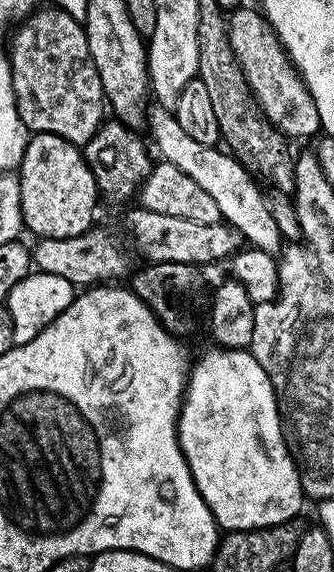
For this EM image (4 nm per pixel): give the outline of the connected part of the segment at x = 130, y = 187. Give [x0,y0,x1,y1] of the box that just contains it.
[81,120,153,202]

